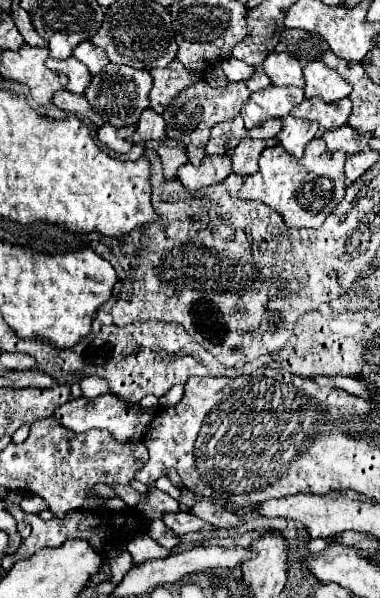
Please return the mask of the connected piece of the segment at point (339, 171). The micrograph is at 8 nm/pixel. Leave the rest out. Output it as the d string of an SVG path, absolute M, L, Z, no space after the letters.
M314 138L302 158L288 154L282 146L266 148L260 154L260 170L244 178L240 198L264 202L284 218L286 226L320 228L344 198L344 160L346 154L330 152L324 138Z

